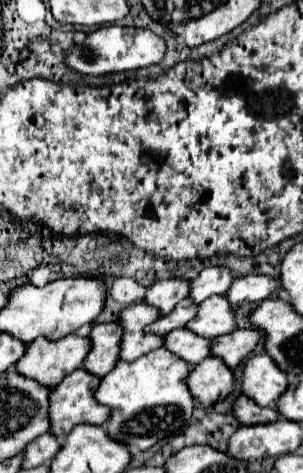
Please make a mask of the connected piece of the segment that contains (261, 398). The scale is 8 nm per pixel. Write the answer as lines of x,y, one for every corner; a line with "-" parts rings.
267,353
255,355
247,361
243,371
243,393
253,397
261,407
269,407
271,403
279,401
279,395
287,391
287,385
287,375
275,361
271,361

